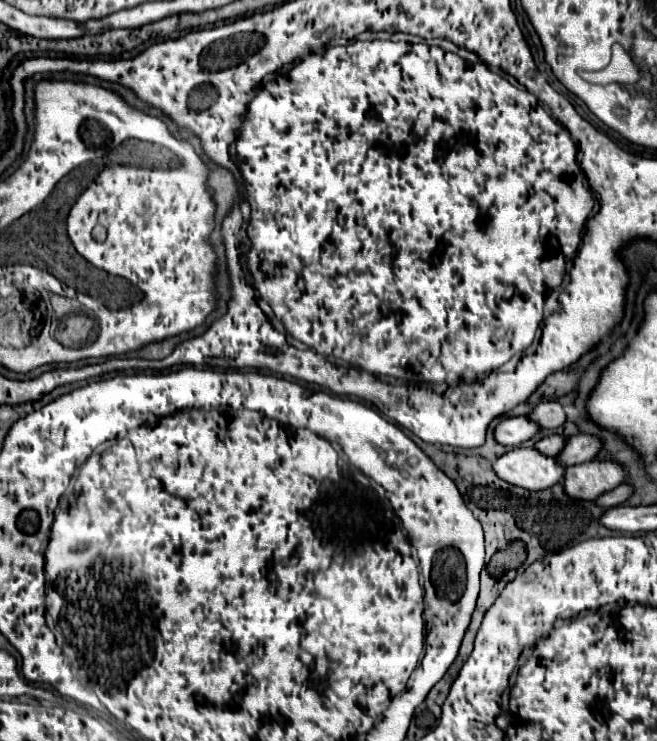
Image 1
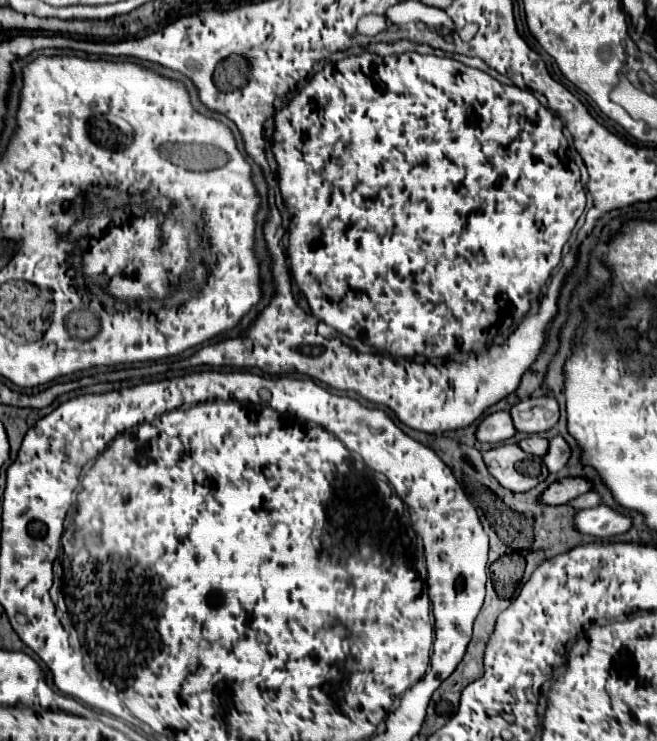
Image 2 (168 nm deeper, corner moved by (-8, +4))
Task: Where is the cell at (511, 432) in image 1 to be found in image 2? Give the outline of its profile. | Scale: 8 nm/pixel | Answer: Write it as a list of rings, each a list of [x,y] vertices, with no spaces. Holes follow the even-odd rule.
[[[495,412],[489,414],[477,428],[477,440],[479,442],[489,442],[489,444],[497,444],[497,442],[505,442],[507,438],[513,438],[517,434],[511,414],[509,412]]]

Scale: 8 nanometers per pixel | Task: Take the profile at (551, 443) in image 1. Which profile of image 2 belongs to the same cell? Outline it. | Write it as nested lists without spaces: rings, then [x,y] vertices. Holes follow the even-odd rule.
[[[529,436],[529,438],[521,440],[519,446],[521,446],[525,452],[531,452],[531,454],[535,454],[535,456],[545,456],[547,450],[549,450],[549,440],[547,440],[547,438],[541,438],[541,436]]]

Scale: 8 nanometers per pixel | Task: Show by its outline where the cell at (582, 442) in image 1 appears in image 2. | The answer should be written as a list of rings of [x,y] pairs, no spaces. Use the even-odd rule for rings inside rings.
[[[561,436],[551,438],[551,452],[547,452],[547,456],[543,458],[549,472],[559,472],[561,468],[565,468],[569,458],[571,458],[571,446],[565,442],[565,438]]]

